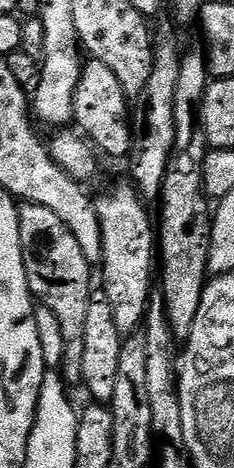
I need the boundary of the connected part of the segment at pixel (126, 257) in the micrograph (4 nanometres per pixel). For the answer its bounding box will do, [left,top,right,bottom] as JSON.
[94,182,158,338]

